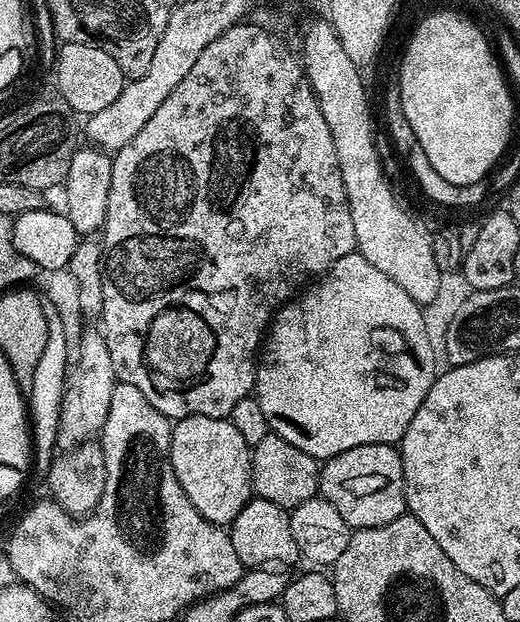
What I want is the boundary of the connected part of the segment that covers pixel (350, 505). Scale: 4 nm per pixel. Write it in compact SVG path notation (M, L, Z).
M390 443L357 445L357 449L345 449L345 453L326 460L319 473L319 495L327 499L353 529L380 527L397 521L397 517L407 511L400 448Z

